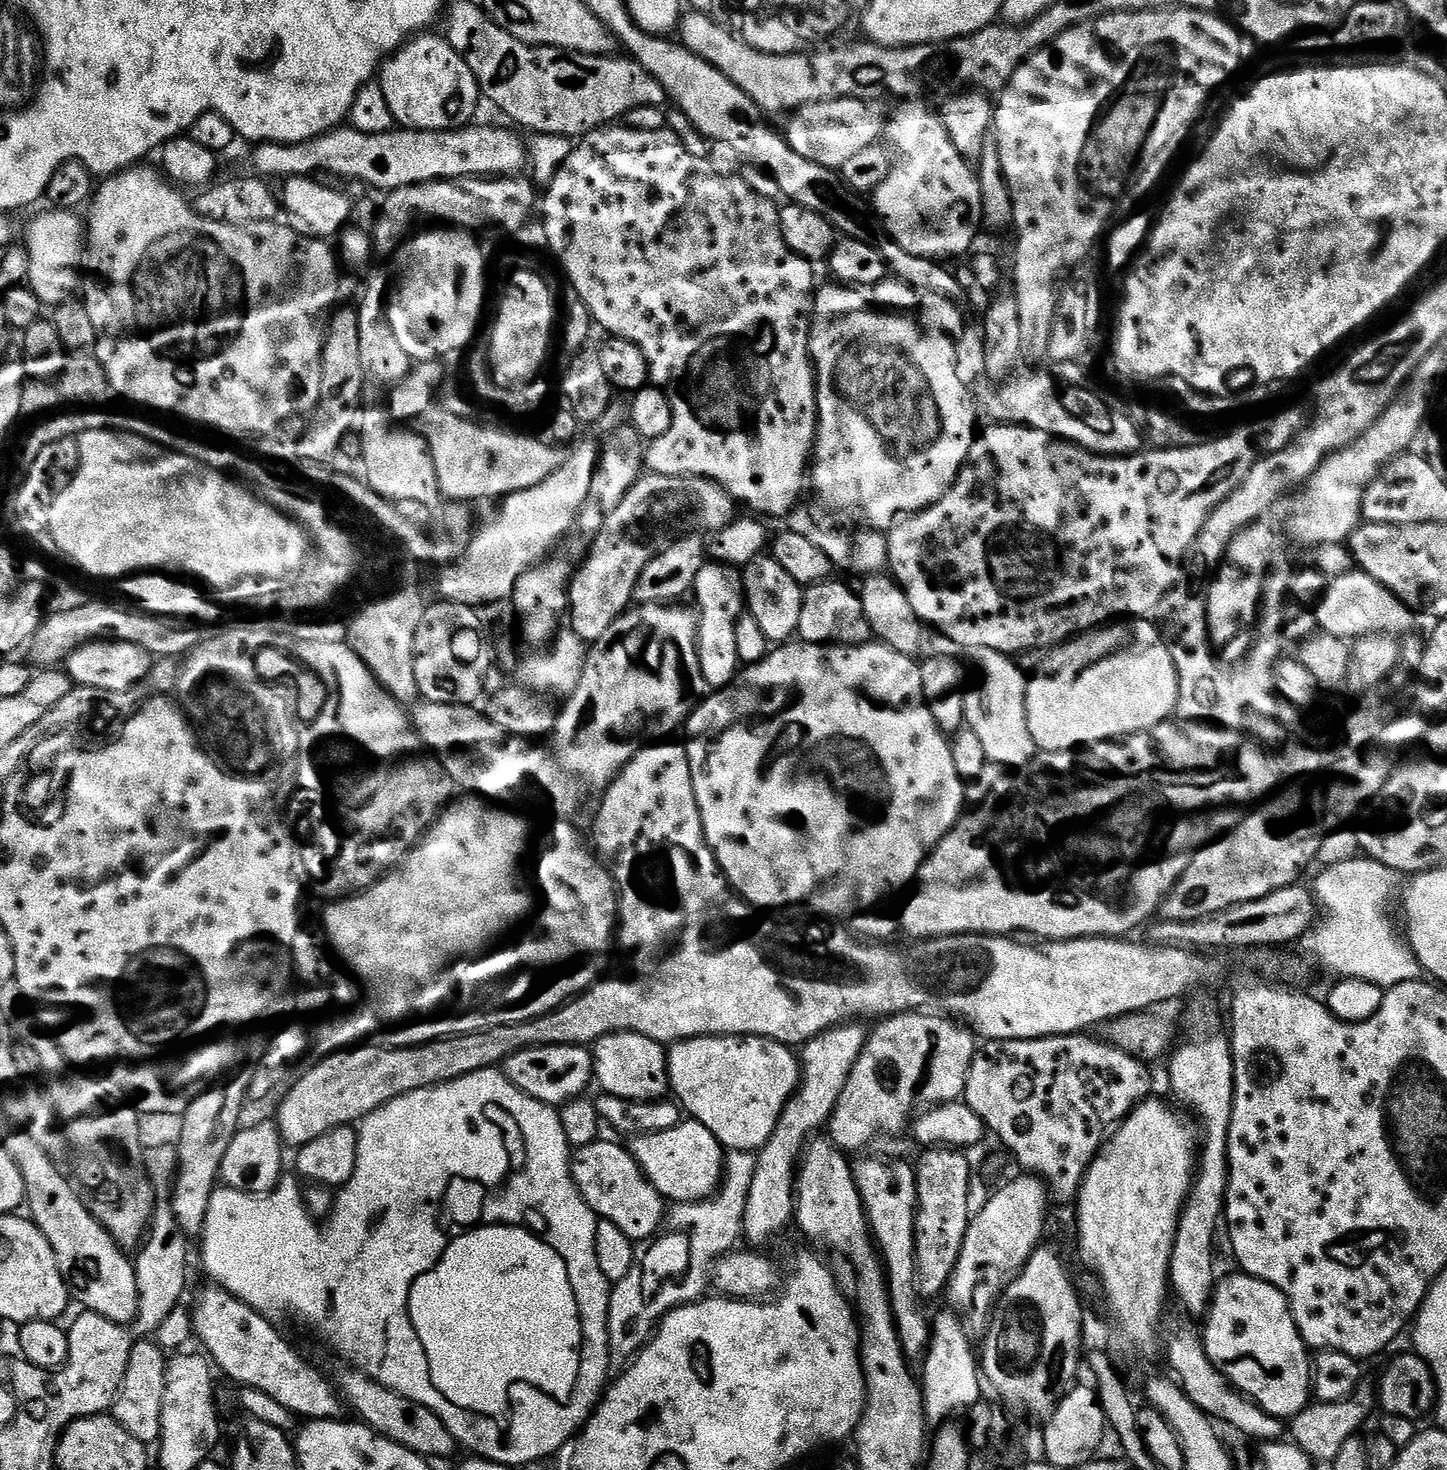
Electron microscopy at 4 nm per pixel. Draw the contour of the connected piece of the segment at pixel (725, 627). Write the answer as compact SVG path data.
M706 562L698 570L694 597L698 613L698 635L696 645L700 651L700 665L705 685L709 689L727 688L736 679L742 665L738 658L738 634L736 627L746 612L743 575L731 564Z

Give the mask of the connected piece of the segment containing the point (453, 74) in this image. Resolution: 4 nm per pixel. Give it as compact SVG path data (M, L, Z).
M420 34L415 38L409 39L407 43L396 49L395 52L391 53L385 59L379 73L378 73L378 83L382 94L386 98L386 106L390 106L390 114L392 115L393 121L400 128L417 128L420 132L450 132L458 128L465 127L469 123L468 120L476 112L476 107L482 104L482 93L480 90L480 84L474 78L474 74L470 70L470 66L466 66L464 59L450 47L447 39L443 35L440 36L428 36L432 34Z

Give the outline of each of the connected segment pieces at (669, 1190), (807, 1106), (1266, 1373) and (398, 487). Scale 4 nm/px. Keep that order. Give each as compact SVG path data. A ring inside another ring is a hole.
M691 1118L674 1126L674 1130L635 1137L631 1141L630 1151L644 1176L668 1202L699 1204L716 1195L724 1178L725 1148L718 1138L714 1138L714 1134L710 1134L710 1130L706 1130L706 1126Z
M849 1022L839 1028L830 1028L803 1045L800 1086L786 1102L778 1118L778 1126L774 1126L774 1134L770 1134L763 1148L756 1153L754 1182L750 1182L750 1198L746 1198L744 1215L743 1239L752 1243L749 1245L768 1244L787 1224L793 1223L796 1214L796 1174L804 1149L819 1133L816 1132L819 1128L820 1131L827 1129L834 1106L838 1106L838 1098L842 1098L846 1078L850 1078L850 1070L854 1070L854 1062L858 1062L864 1049L866 1032L860 1026L859 1023Z
M1247 1274L1228 1276L1217 1283L1212 1303L1203 1321L1202 1347L1210 1362L1225 1380L1251 1400L1263 1412L1272 1416L1291 1418L1308 1407L1312 1390L1312 1361L1310 1349L1292 1317L1288 1300L1270 1282L1259 1280Z
M383 407L380 408L372 408L369 412L367 409L358 420L358 431L362 438L363 479L377 494L388 500L416 502L424 510L441 503L438 474L424 437L416 430L403 432L400 429L403 427L397 426L391 415Z

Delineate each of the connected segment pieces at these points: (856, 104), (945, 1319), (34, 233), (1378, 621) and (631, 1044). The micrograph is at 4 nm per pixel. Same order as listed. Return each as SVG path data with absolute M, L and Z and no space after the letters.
M831 100L802 106L787 117L786 139L794 154L818 162L818 166L842 170L866 146L877 143L886 132L886 108L874 100Z
M947 1311L938 1313L931 1321L932 1339L928 1342L924 1358L924 1380L922 1376L924 1418L929 1425L935 1426L943 1425L949 1419L947 1416L964 1412L967 1408L975 1409L981 1403L982 1369L978 1363L977 1349L972 1349L973 1337L955 1311Z
M47 210L40 212L22 232L22 247L28 252L27 287L40 299L41 305L66 304L73 299L78 288L78 277L82 272L82 261L86 247L86 228L76 212Z
M1359 570L1347 572L1331 581L1314 611L1319 631L1329 632L1349 642L1366 635L1399 637L1399 632L1411 626L1414 616L1413 609L1402 603L1390 590L1386 590L1386 586Z
M615 1032L596 1041L591 1054L595 1083L600 1083L607 1095L627 1100L662 1100L669 1095L665 1045L637 1032Z

